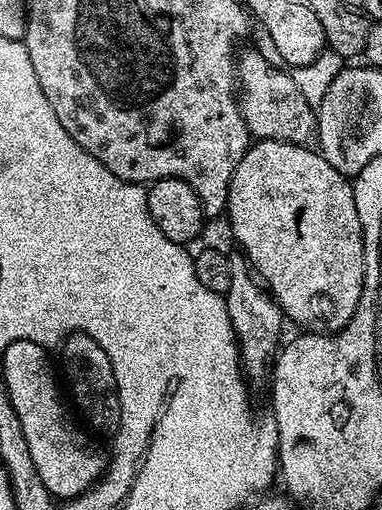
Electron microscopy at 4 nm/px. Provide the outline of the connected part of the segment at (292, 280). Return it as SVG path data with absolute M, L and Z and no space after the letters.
M258 140L251 143L250 149L240 158L240 166L232 174L232 182L228 190L228 202L225 215L230 216L230 232L234 235L237 247L243 256L250 262L250 267L266 285L271 297L282 309L282 315L287 321L299 324L299 329L317 332L319 334L333 334L339 332L352 318L352 314L358 309L360 294L364 286L364 242L362 241L362 227L360 218L356 214L356 198L354 197L354 185L347 177L342 176L332 168L322 157L320 151L310 146L301 144L289 144L283 140Z

